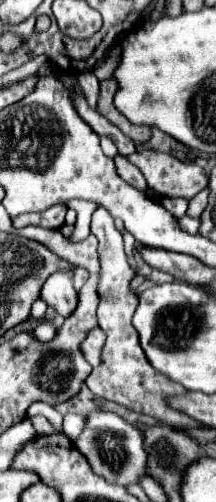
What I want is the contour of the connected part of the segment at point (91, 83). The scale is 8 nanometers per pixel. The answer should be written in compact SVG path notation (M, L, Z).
M85 71L85 73L79 75L77 81L79 81L81 89L85 91L87 103L89 103L93 109L97 109L97 89L99 89L99 79L97 79L91 71Z

